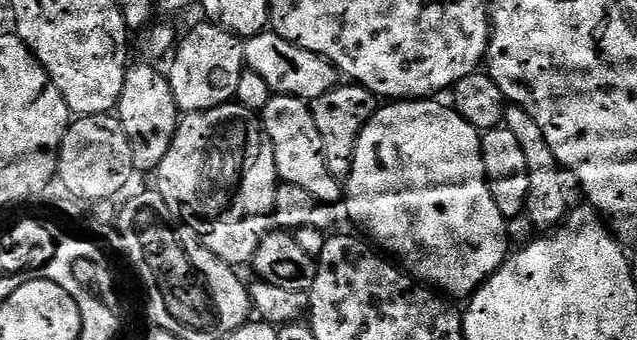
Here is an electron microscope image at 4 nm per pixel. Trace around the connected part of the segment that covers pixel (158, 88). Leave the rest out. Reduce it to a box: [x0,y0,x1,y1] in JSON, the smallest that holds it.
[118,63,182,171]

